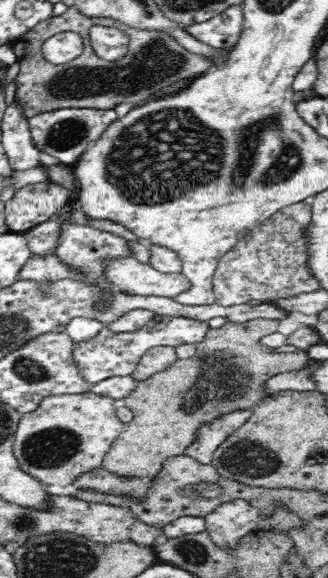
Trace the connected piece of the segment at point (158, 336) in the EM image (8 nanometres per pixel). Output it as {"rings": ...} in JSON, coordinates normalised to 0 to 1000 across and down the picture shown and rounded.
{"rings":[[[476,547],[466,555],[457,555],[445,564],[433,564],[427,571],[366,574],[366,578],[348,578],[326,562],[317,562],[287,585],[226,593],[220,616],[232,625],[244,649],[256,652],[256,659],[284,666],[305,657],[323,657],[323,654],[402,649],[424,623],[454,602],[473,599],[537,602],[555,595],[601,597],[628,585],[634,571],[640,571],[634,555],[622,557],[561,548]]]}

